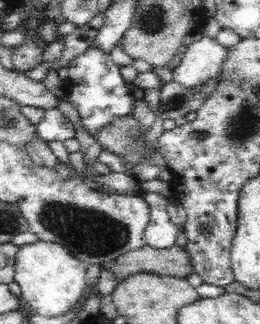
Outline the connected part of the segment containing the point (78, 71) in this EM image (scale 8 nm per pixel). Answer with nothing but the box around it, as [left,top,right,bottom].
[65,45,138,137]

